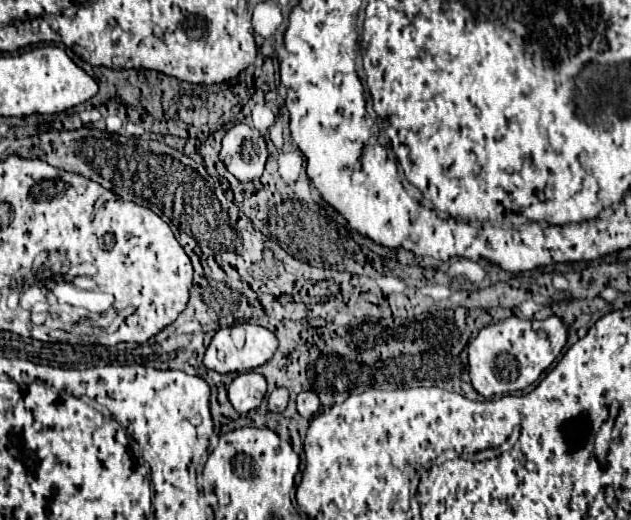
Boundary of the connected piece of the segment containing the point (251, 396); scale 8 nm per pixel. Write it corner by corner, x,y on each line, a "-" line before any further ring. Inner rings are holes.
241,373
229,385
229,401
237,413
249,413
257,409
265,397
267,383
259,373

